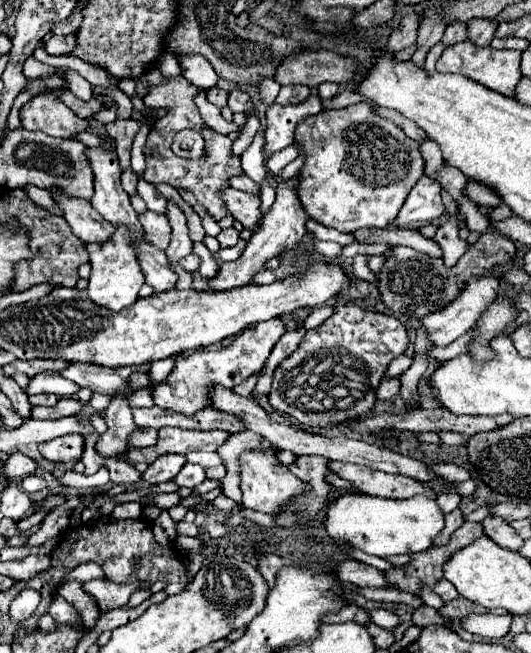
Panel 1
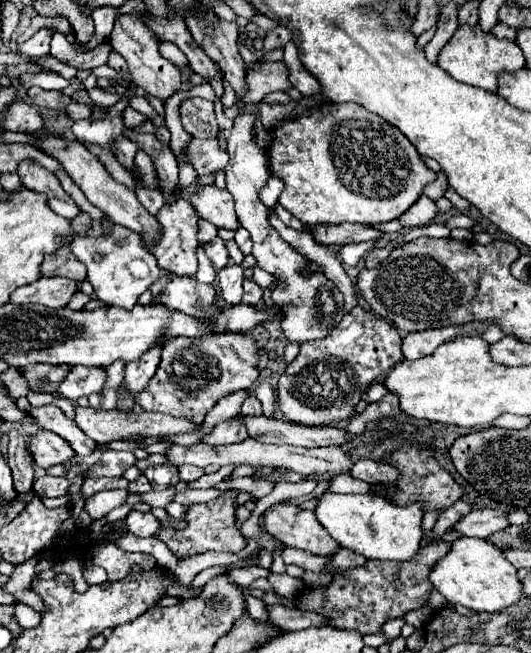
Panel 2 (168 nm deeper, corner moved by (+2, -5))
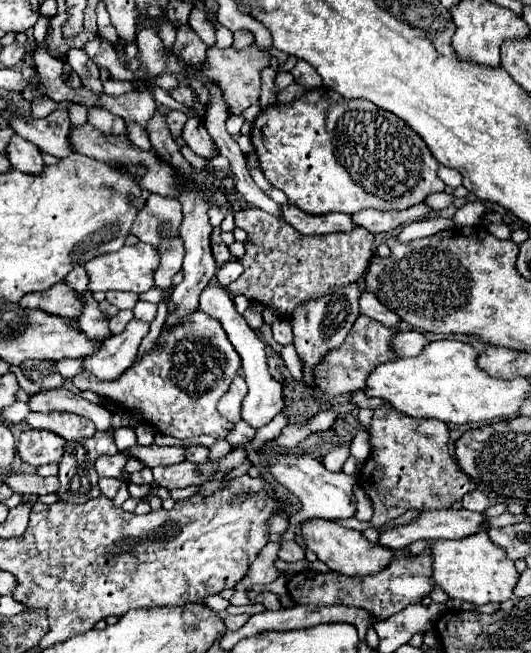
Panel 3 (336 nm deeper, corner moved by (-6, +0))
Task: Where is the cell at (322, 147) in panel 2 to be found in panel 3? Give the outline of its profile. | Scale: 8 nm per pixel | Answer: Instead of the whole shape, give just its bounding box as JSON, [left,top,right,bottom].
[250,88,446,214]

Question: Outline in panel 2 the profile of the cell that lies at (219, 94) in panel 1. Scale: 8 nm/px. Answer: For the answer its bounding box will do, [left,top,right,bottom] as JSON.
[180,97,218,137]

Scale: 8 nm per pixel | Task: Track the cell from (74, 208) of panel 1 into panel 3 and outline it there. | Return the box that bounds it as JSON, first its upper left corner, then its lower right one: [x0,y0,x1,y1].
[4,136,44,174]

